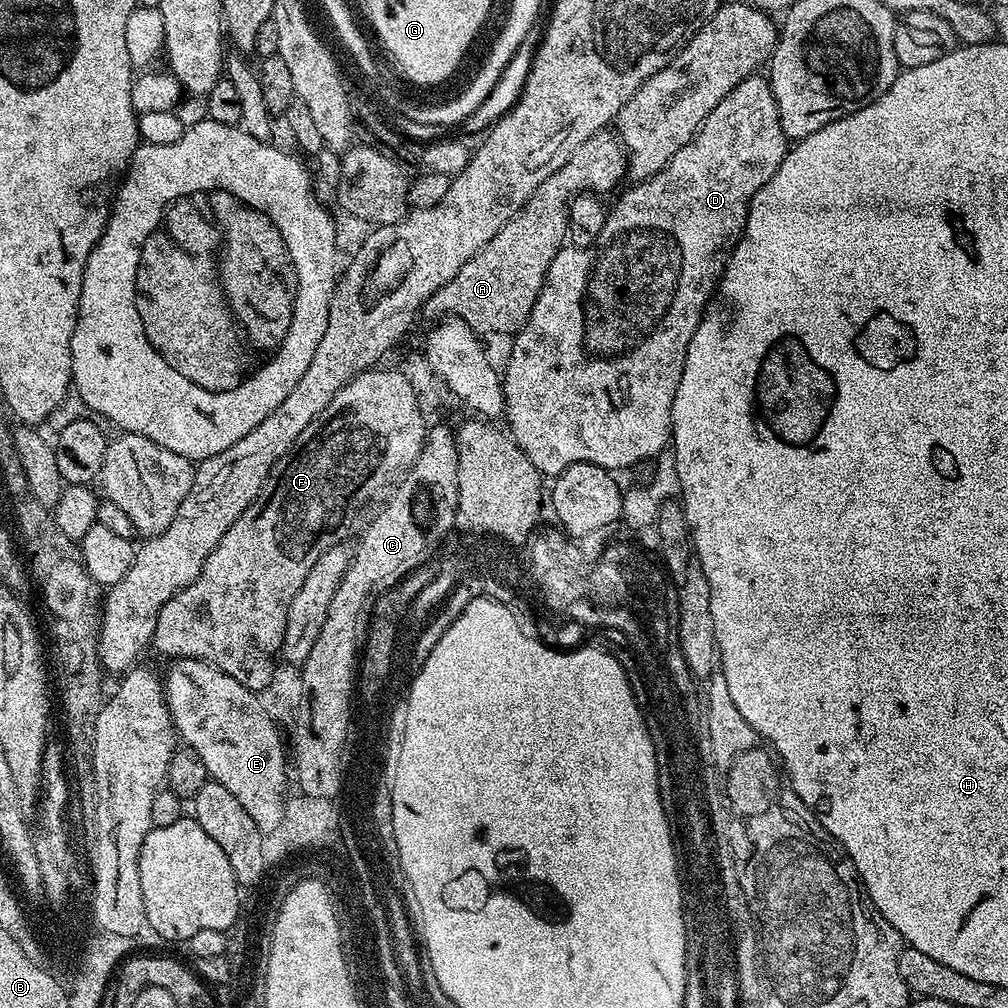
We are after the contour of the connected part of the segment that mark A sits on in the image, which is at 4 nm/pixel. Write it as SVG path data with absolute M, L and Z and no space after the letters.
M605 130L586 138L586 142L582 142L582 146L578 146L578 150L574 150L574 154L566 158L566 163L558 166L558 170L554 170L554 174L550 174L550 178L546 178L546 182L538 186L538 190L534 190L526 206L522 206L522 210L514 214L514 218L510 218L510 222L506 222L506 226L502 226L502 230L498 230L498 234L494 234L494 238L490 238L490 242L486 242L486 246L482 246L482 250L478 250L478 254L474 254L474 258L470 258L470 262L466 262L466 266L462 266L462 270L458 270L458 274L450 278L450 282L446 282L446 286L442 286L424 303L423 315L428 315L432 322L441 318L461 320L481 338L511 337L520 332L530 318L530 310L534 310L534 302L548 279L550 262L554 262L561 248L565 247L568 236L568 208L573 200L581 194L615 193L621 187L620 179L625 179L627 168L628 158L619 136Z

